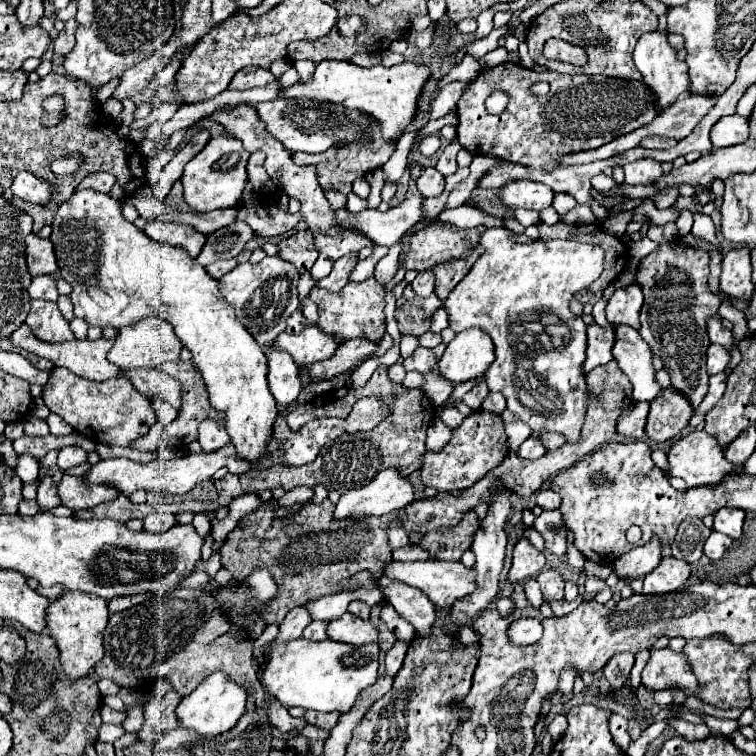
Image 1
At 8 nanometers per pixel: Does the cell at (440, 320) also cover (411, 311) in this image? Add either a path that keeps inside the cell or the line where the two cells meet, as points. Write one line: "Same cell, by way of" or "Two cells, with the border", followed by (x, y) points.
Two cells, with the border (430, 331), (433, 313), (438, 308), (441, 308), (443, 305)

